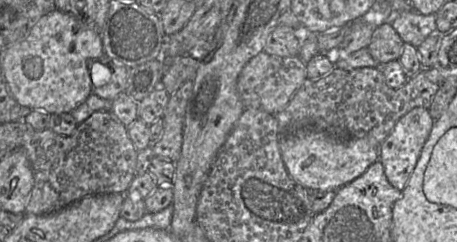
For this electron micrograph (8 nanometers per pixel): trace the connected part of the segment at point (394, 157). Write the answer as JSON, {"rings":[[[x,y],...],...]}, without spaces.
{"rings":[[[413,108],[397,121],[390,134],[379,146],[378,160],[383,164],[388,181],[396,189],[402,191],[406,187],[434,122],[427,108]]]}

